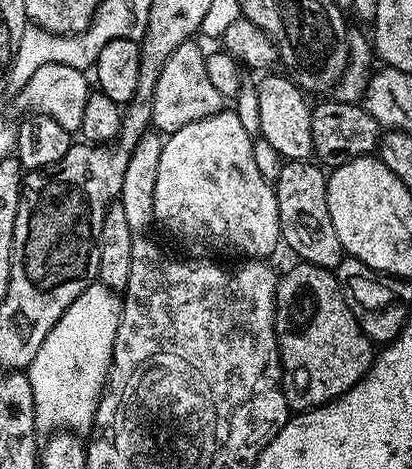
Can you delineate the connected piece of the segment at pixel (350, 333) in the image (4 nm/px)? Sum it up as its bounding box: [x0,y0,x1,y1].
[274,262,376,410]

